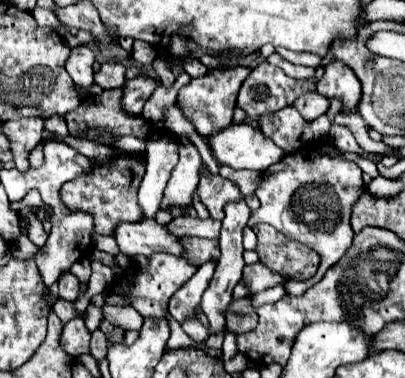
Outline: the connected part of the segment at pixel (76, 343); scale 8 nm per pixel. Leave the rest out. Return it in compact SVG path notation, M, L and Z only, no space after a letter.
M65 326L63 334L61 334L61 344L67 354L77 358L77 356L89 352L89 338L91 338L91 334L67 334L67 326Z

